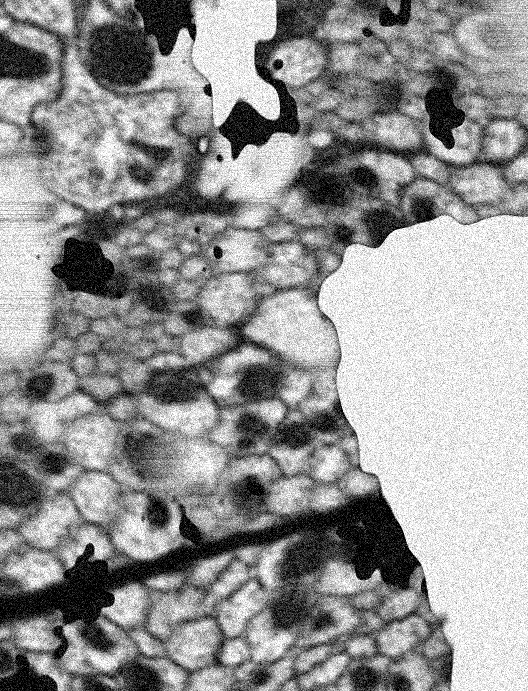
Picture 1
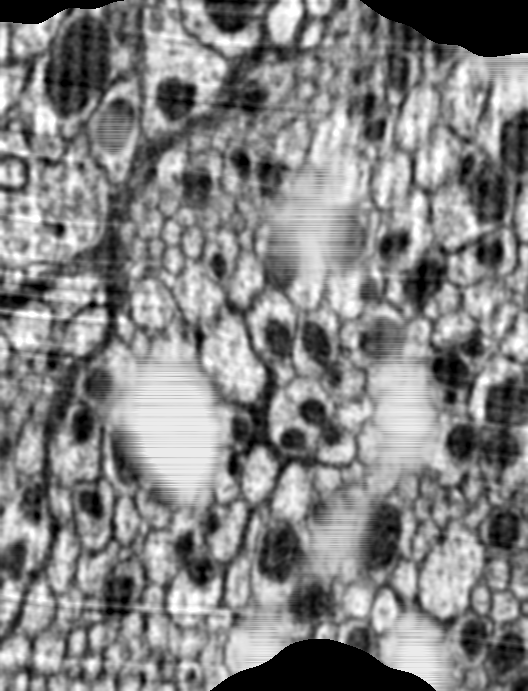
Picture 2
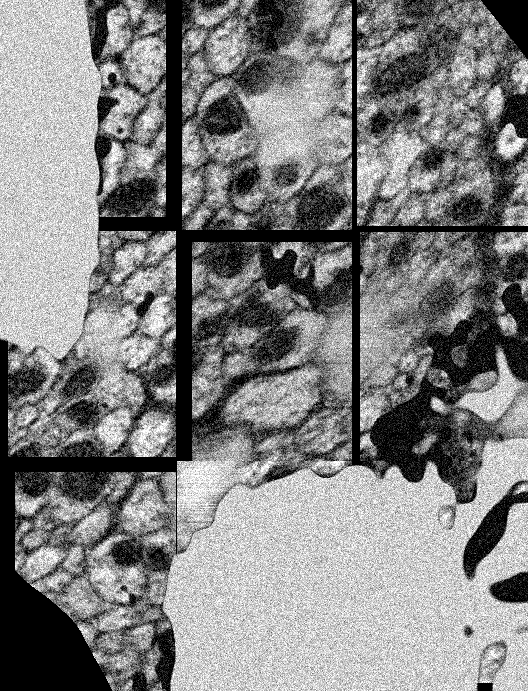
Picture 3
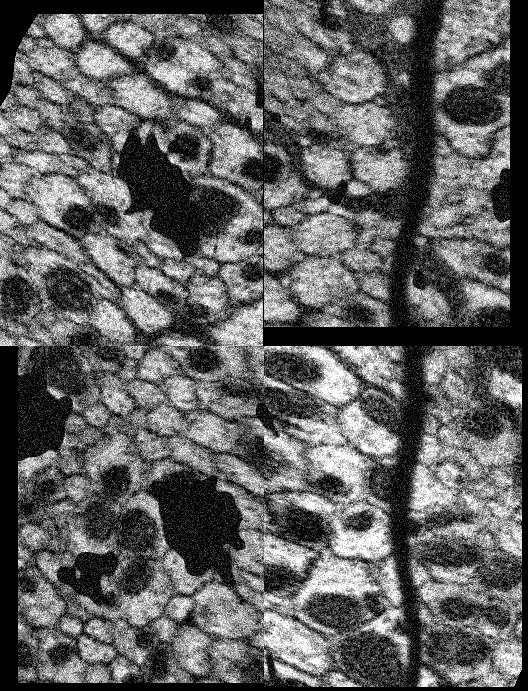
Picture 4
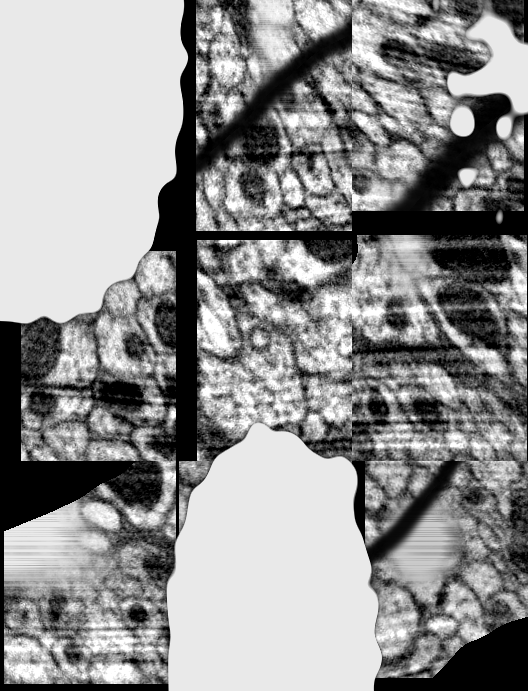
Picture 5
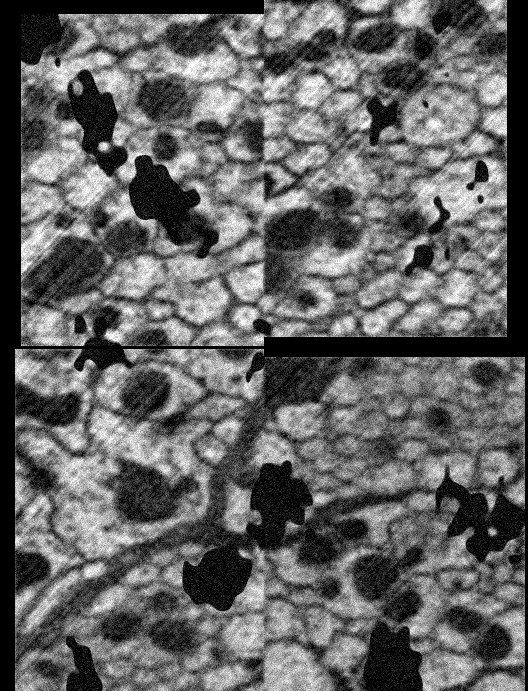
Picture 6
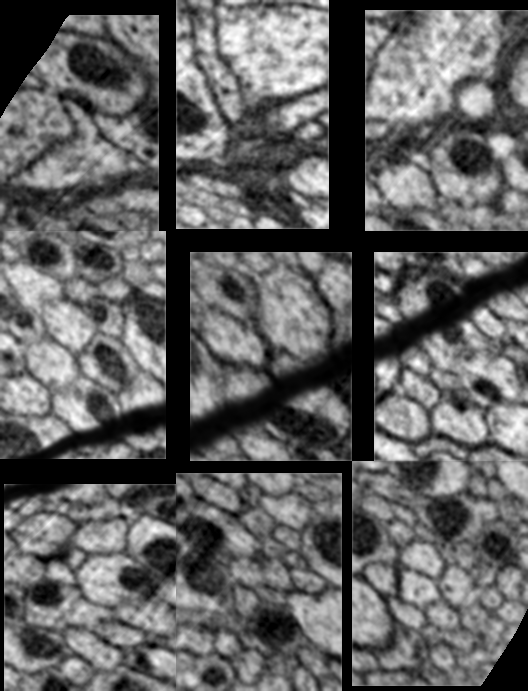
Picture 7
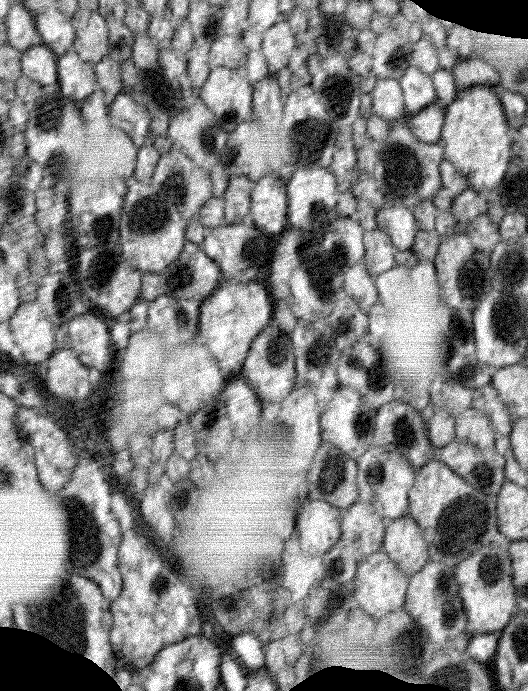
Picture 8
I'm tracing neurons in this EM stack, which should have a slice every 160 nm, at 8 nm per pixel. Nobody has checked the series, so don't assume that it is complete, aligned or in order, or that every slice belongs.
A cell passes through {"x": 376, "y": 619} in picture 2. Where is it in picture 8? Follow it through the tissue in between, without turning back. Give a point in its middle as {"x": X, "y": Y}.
{"x": 418, "y": 88}

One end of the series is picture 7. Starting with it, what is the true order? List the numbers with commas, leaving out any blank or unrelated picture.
7, 8, 5, 2, 4, 3, 1, 6

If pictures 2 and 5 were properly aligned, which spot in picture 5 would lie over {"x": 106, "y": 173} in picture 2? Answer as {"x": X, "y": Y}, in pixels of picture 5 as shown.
{"x": 494, "y": 350}

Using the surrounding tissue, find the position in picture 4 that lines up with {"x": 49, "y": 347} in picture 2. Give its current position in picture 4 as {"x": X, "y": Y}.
{"x": 333, "y": 136}

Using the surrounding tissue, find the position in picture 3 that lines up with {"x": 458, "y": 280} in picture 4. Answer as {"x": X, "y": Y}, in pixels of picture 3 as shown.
{"x": 496, "y": 314}

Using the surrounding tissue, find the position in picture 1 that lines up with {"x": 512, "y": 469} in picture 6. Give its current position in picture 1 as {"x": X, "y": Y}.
{"x": 516, "y": 142}

